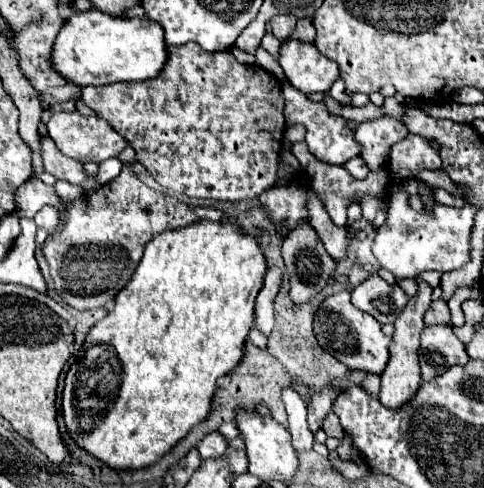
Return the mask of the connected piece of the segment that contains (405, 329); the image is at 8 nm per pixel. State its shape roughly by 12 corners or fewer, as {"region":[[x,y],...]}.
{"region":[[432,287],[418,293],[394,323],[380,401],[390,409],[414,397],[424,313]]}

